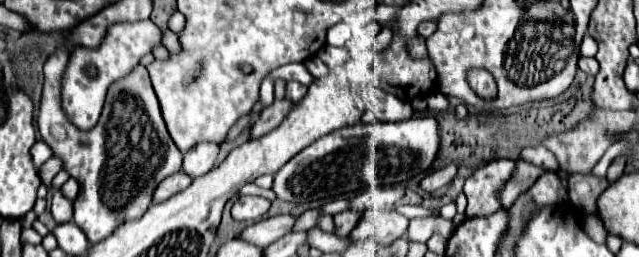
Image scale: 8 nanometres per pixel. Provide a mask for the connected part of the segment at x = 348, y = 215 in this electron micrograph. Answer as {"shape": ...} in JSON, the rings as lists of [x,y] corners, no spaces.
{"shape":[[[341,211],[337,215],[333,215],[333,223],[335,223],[335,235],[337,237],[349,237],[349,233],[353,231],[353,227],[359,221],[359,213],[351,213],[351,211]]]}

